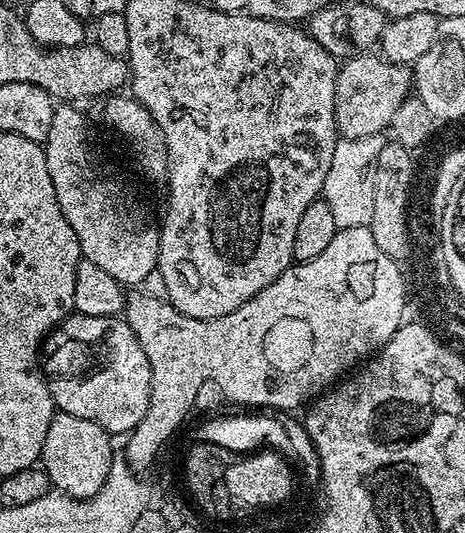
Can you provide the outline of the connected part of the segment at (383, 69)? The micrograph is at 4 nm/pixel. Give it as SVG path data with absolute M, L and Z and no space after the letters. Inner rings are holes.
M357 53L340 64L335 85L335 121L344 138L381 135L392 124L395 109L411 95L411 71L377 53Z

